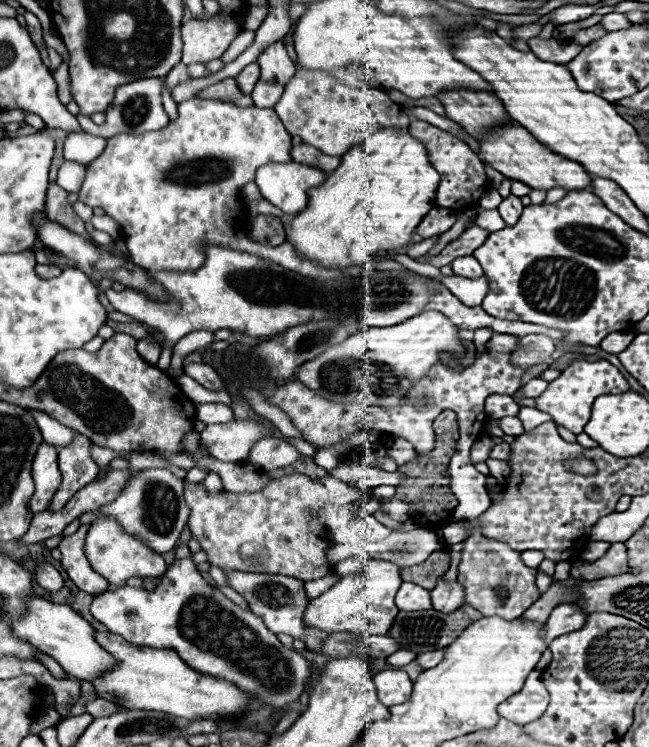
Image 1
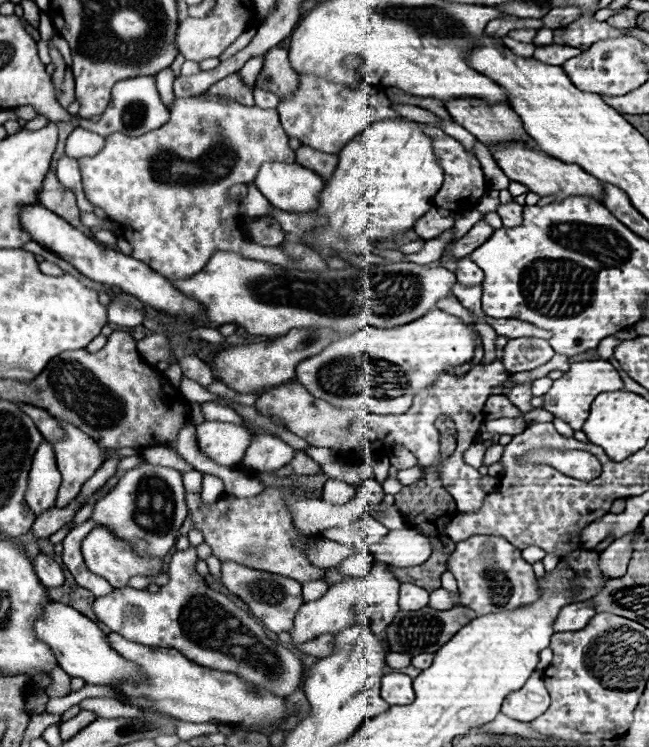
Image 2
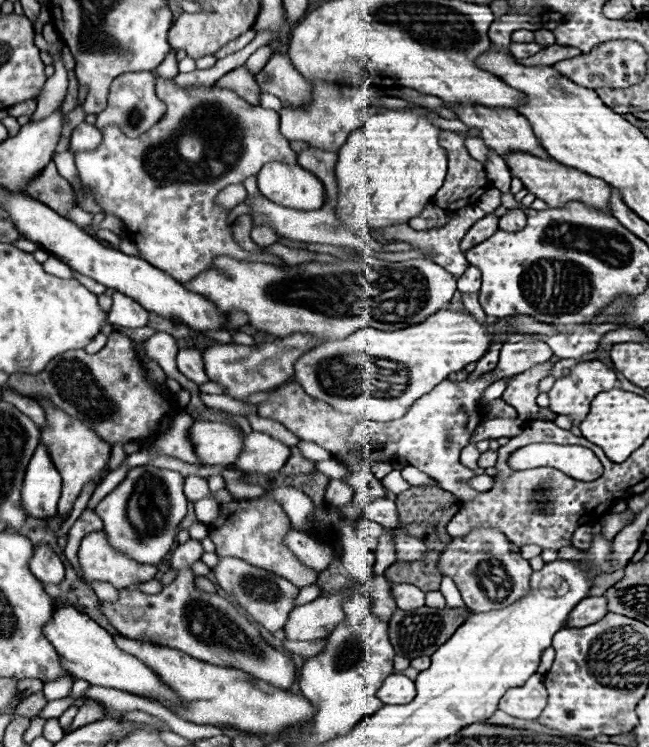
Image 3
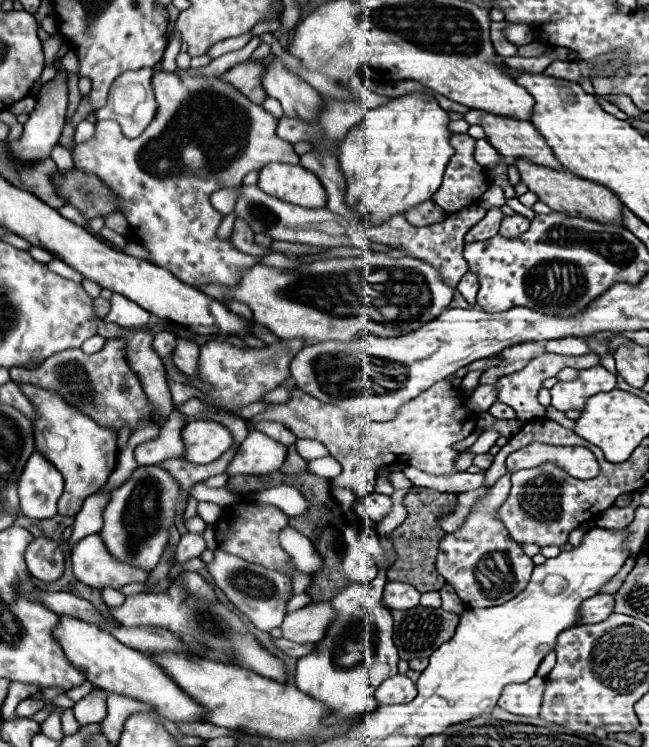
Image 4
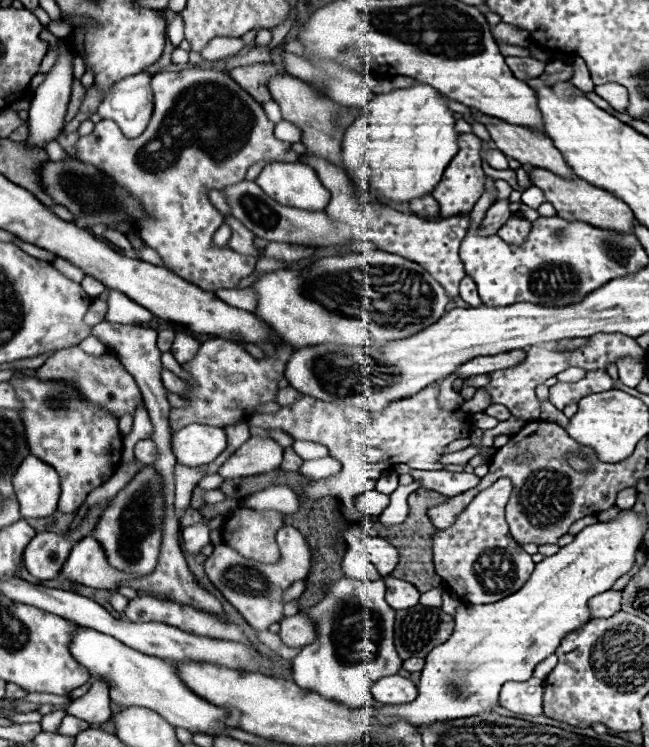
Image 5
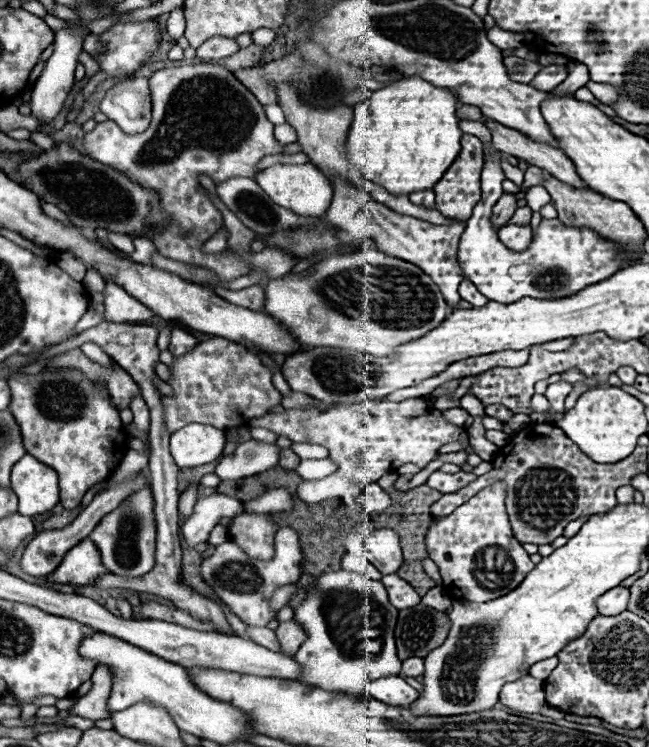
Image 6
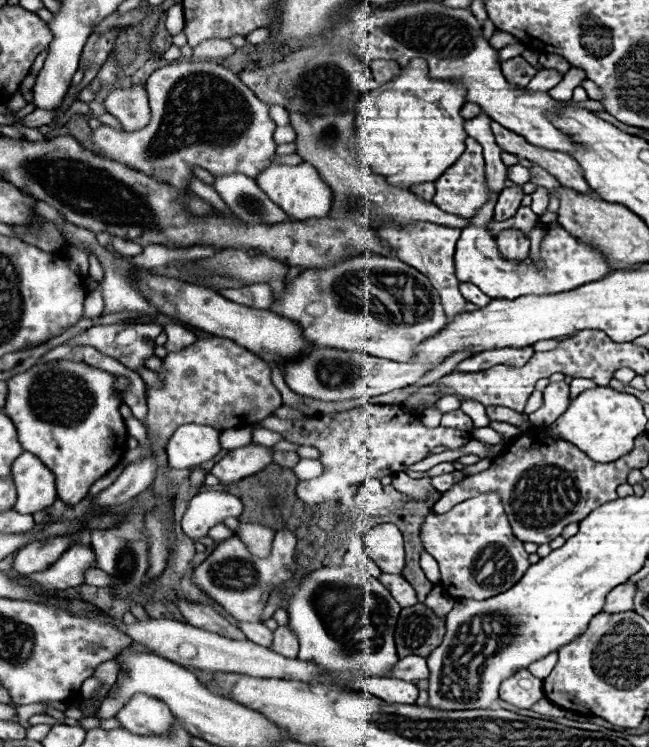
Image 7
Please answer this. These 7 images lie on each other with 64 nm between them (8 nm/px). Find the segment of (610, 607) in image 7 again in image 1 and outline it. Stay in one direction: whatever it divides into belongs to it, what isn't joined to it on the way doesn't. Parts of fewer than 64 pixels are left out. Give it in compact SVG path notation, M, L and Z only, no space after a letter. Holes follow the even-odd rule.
M560 604L552 610L546 628L544 628L544 642L550 644L552 638L558 638L558 634L568 634L572 630L580 630L586 622L586 616L578 606L572 604Z

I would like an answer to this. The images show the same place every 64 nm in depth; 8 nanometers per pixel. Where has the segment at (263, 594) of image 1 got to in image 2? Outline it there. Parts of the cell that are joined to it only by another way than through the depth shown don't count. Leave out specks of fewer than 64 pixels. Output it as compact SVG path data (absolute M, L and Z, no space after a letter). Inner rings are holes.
M224 562L222 564L222 584L228 588L232 594L236 594L240 600L244 600L250 608L250 612L262 620L262 624L280 634L280 632L292 632L292 618L296 618L296 610L304 604L302 600L302 586L296 580L276 576L270 572L260 572L252 570L246 566L240 566L236 562Z

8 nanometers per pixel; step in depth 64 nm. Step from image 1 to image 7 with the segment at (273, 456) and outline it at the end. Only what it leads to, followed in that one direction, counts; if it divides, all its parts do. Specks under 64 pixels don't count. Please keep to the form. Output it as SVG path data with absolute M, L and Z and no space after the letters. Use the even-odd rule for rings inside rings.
M248 444L236 450L230 450L228 456L224 456L214 466L214 476L220 478L220 482L236 482L240 478L252 476L266 466L272 464L272 448L260 446L260 444Z

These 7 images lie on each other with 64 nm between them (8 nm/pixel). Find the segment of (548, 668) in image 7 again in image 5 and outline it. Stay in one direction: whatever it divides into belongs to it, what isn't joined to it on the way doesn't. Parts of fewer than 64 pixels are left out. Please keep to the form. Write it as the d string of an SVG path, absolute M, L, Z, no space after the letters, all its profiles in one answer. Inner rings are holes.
M552 654L552 656L548 656L544 662L540 662L538 666L536 666L536 670L534 670L534 676L536 678L540 678L540 680L544 680L550 672L552 672L552 668L556 666L556 656Z

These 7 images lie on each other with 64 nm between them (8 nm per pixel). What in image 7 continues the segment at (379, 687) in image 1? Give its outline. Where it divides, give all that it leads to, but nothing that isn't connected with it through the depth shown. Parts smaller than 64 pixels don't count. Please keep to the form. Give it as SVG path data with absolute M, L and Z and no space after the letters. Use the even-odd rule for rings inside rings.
M364 678L360 688L390 704L416 704L418 698L418 688L400 678Z

